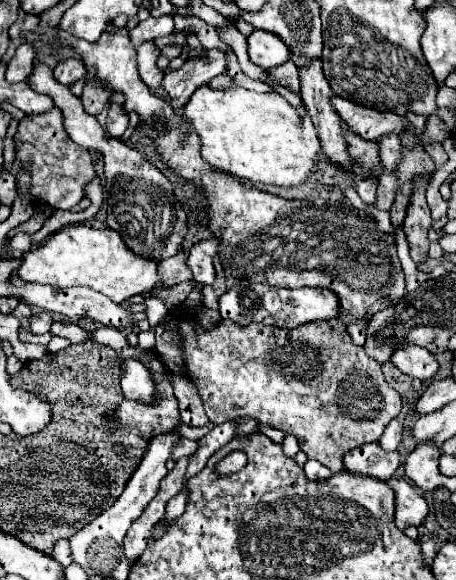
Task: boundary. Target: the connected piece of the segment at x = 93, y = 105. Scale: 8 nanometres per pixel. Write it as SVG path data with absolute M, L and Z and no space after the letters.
M86 80L86 86L84 86L80 100L84 104L84 110L98 116L110 104L110 92L106 92L106 88L100 82Z

